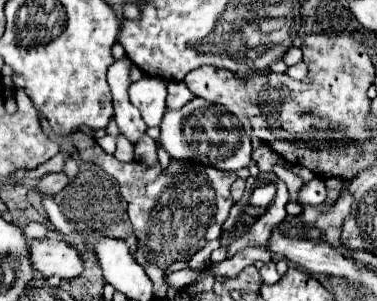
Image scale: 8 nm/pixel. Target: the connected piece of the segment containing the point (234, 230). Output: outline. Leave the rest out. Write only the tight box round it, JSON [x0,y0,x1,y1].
[219,172,289,258]

